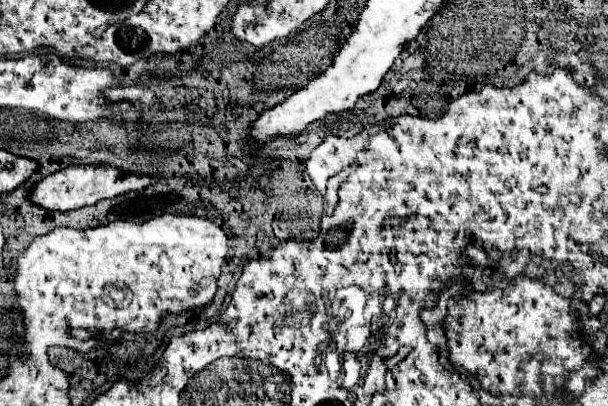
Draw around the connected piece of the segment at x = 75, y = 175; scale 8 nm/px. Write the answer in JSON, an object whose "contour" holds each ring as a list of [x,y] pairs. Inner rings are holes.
{"contour":[[[70,166],[62,172],[54,172],[40,182],[36,182],[28,194],[28,200],[44,210],[58,210],[58,212],[70,212],[88,204],[96,204],[106,198],[116,198],[132,190],[144,190],[148,184],[152,184],[156,178],[150,176],[134,176],[124,174],[122,170],[116,170],[112,166]]]}

